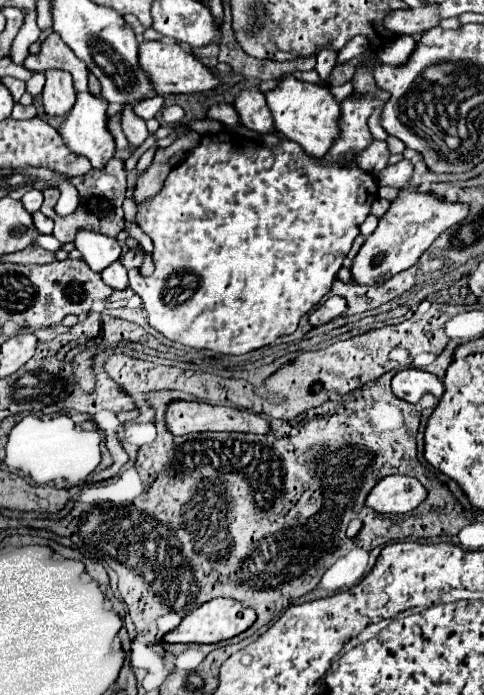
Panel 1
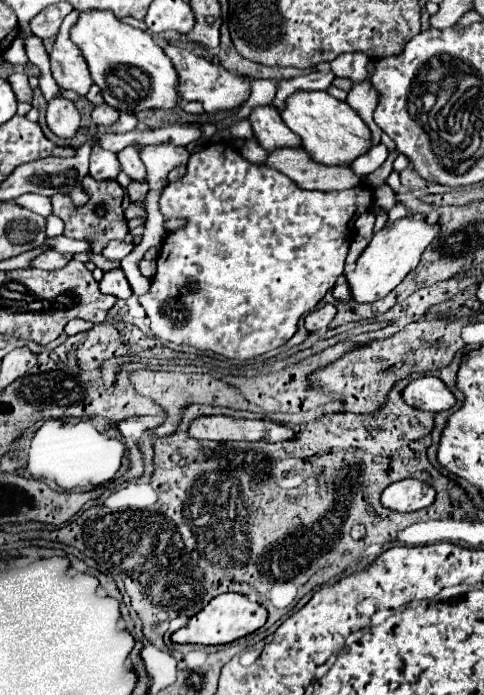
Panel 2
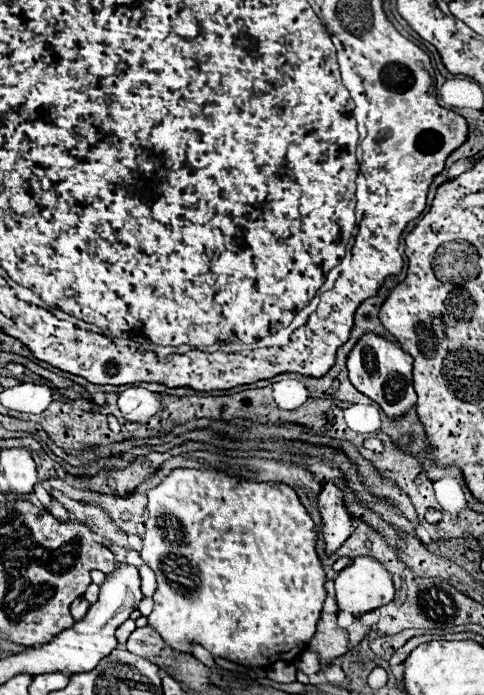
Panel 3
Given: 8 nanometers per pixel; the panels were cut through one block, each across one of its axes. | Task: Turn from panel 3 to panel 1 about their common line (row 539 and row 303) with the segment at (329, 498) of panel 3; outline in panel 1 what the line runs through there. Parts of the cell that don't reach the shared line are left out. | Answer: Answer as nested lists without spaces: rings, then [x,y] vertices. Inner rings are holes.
[[[330,296],[320,308],[316,308],[310,314],[310,324],[318,326],[318,324],[326,324],[334,318],[338,318],[340,314],[346,312],[346,300],[342,296]]]

